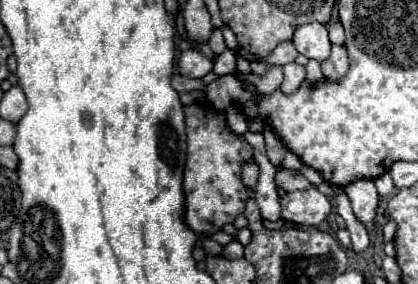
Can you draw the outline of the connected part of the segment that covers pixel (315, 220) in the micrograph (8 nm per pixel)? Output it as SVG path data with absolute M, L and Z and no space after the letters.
M316 188L286 192L280 198L282 218L298 226L318 226L332 210L330 200Z

